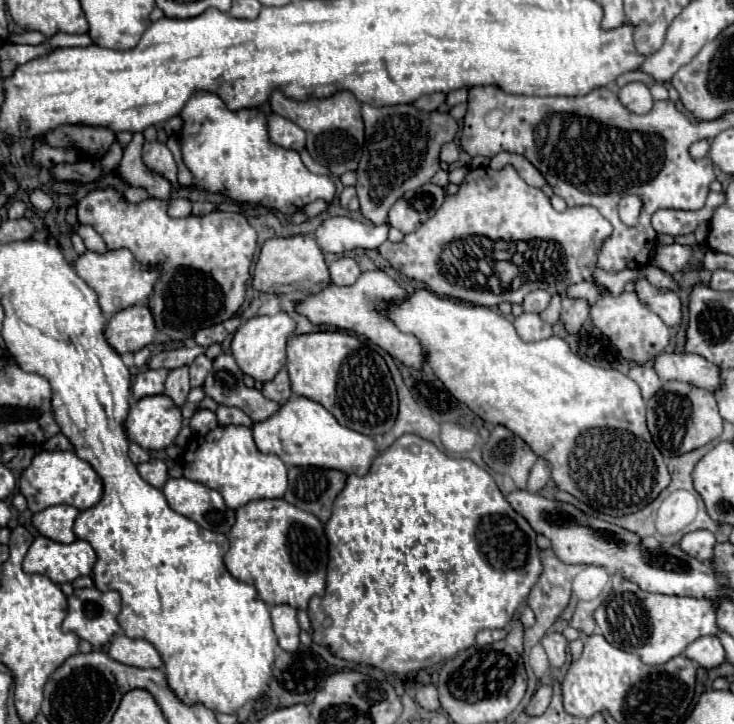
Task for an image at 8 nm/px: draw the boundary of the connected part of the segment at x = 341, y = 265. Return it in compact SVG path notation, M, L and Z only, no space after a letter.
M341 257L341 259L335 259L331 265L329 265L329 271L331 271L331 281L335 285L353 285L361 273L359 269L359 263L351 257Z

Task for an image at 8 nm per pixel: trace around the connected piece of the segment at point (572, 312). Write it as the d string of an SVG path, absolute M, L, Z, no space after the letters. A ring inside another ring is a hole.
M571 297L563 299L561 319L565 321L565 329L569 333L577 333L587 317L589 317L589 305L585 299L571 299Z

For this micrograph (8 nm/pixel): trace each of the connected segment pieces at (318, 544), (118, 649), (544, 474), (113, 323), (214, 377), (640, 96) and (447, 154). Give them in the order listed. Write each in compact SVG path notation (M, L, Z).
M257 499L237 509L235 525L227 537L231 547L225 553L225 567L235 579L255 585L259 599L263 599L267 605L287 603L295 609L307 609L307 603L313 595L325 593L327 537L323 533L323 523L313 513L289 505L285 499Z
M115 635L109 645L109 655L115 661L121 661L125 665L133 667L161 667L161 655L159 651L145 639L129 639L127 635Z
M539 457L537 459L537 463L533 465L533 469L531 469L531 475L529 475L529 491L533 491L533 493L537 493L547 481L551 479L551 467L549 467L549 463L547 463L547 459L543 459L543 457Z
M133 305L117 311L109 319L105 335L109 345L117 353L127 353L127 351L135 353L147 347L155 339L157 325L147 305Z
M221 353L215 361L219 361L209 377L205 379L205 393L221 405L231 405L243 409L253 421L269 419L281 403L269 401L257 389L247 389L243 383L243 373L237 367L231 355Z
M627 83L617 91L619 101L633 113L647 113L653 107L653 97L649 93L649 87L645 83Z
M445 143L443 149L441 149L441 161L447 163L447 165L451 165L451 163L455 163L457 159L459 159L459 149L457 149L457 145L455 145L455 143Z

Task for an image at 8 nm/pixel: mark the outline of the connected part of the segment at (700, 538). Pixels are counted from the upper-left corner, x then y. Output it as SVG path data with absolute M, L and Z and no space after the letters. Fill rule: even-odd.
M699 529L699 531L691 531L685 533L679 541L679 547L691 555L697 557L699 561L711 561L713 557L713 545L715 545L715 535L707 529Z

